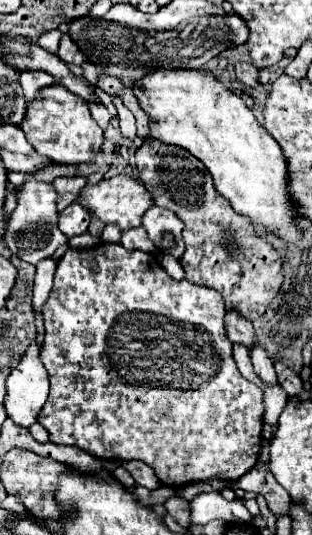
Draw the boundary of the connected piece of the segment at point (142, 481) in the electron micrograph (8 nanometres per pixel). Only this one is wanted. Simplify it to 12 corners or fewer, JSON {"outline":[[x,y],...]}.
{"outline":[[137,460],[123,462],[139,486],[155,490],[161,486],[159,478]]}

